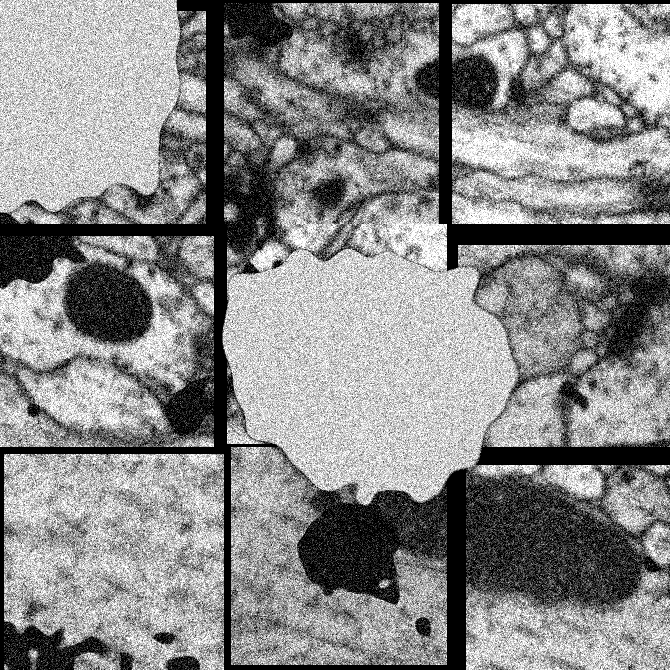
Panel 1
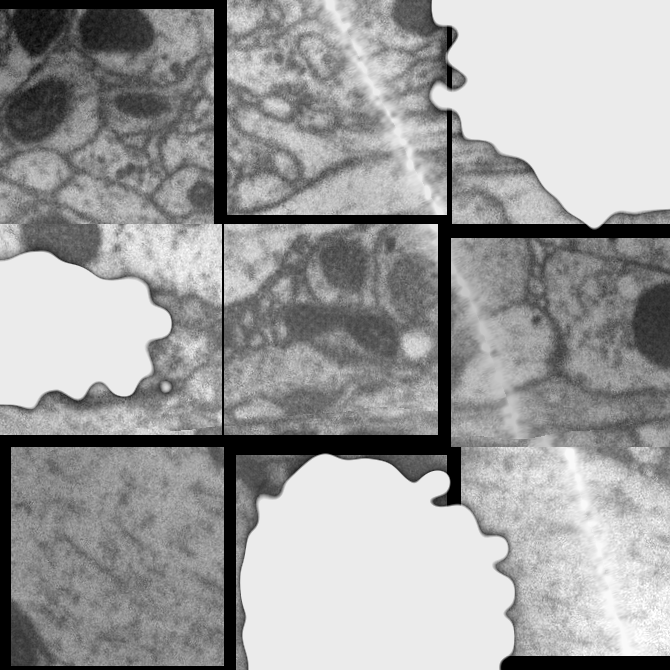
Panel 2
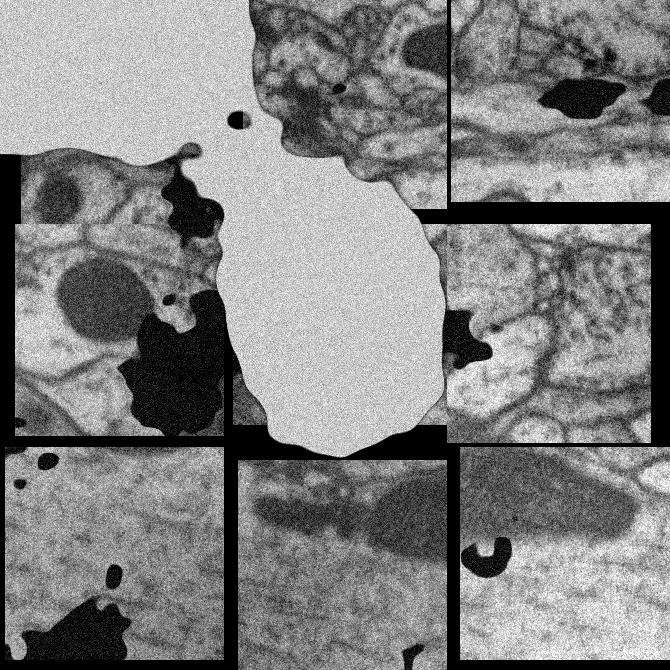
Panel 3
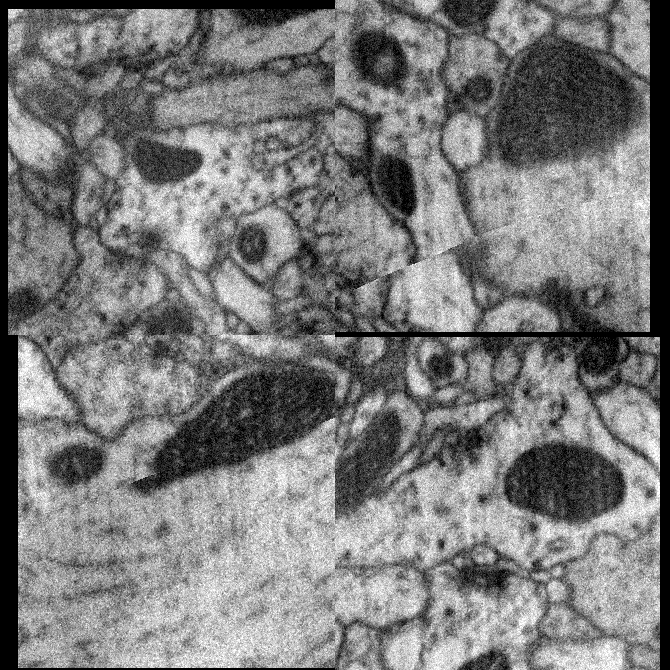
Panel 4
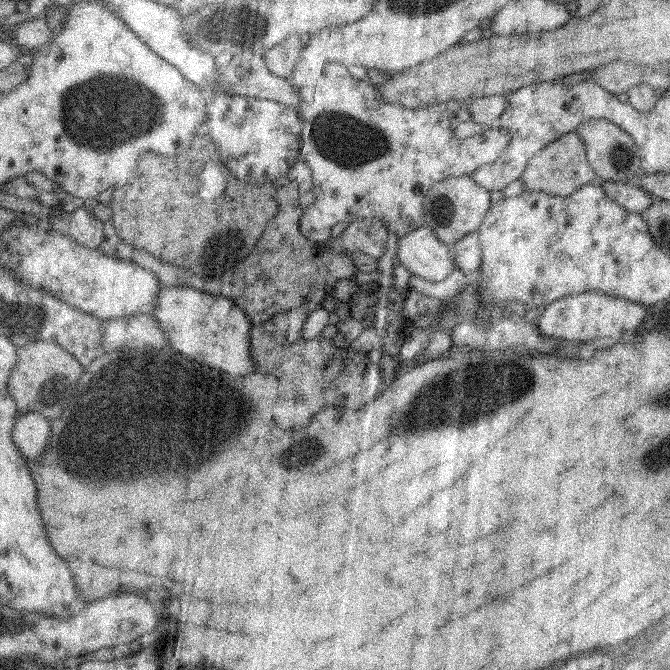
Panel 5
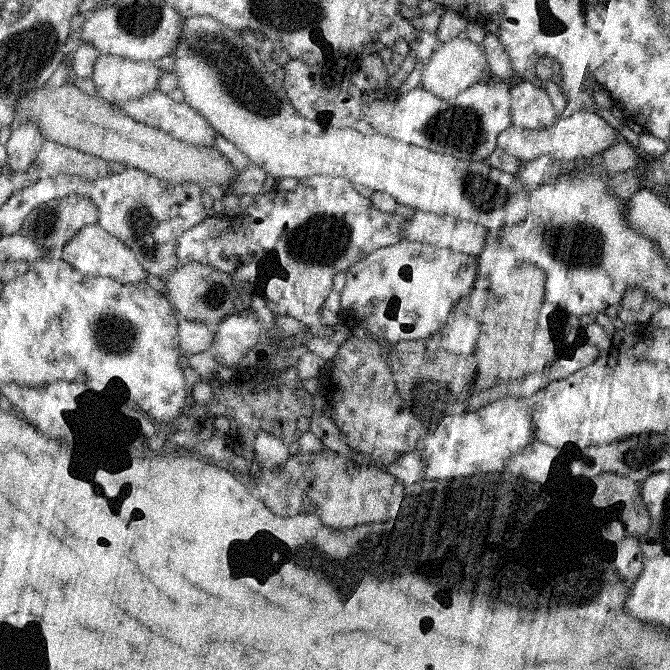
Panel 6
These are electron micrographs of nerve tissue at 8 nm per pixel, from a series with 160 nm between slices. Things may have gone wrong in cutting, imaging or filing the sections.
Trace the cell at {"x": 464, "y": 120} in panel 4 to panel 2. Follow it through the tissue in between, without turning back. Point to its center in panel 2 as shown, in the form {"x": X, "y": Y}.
{"x": 647, "y": 450}

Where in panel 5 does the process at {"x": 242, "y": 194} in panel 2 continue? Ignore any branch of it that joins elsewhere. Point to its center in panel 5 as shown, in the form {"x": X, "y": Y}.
{"x": 426, "y": 257}

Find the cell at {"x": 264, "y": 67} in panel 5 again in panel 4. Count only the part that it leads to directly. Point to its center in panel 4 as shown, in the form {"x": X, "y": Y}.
{"x": 109, "y": 157}

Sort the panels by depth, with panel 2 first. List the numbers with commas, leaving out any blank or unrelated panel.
2, 3, 1, 6, 5, 4

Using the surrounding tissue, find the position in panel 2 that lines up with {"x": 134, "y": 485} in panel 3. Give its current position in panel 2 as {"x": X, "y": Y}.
{"x": 74, "y": 420}

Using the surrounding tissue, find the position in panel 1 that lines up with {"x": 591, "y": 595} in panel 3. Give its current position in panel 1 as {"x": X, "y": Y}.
{"x": 588, "y": 649}

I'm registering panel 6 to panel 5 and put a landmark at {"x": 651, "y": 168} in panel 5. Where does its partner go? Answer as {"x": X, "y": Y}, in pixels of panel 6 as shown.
{"x": 0, "y": 241}

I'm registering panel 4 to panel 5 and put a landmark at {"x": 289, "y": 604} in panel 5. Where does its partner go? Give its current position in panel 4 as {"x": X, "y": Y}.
{"x": 51, "y": 620}

